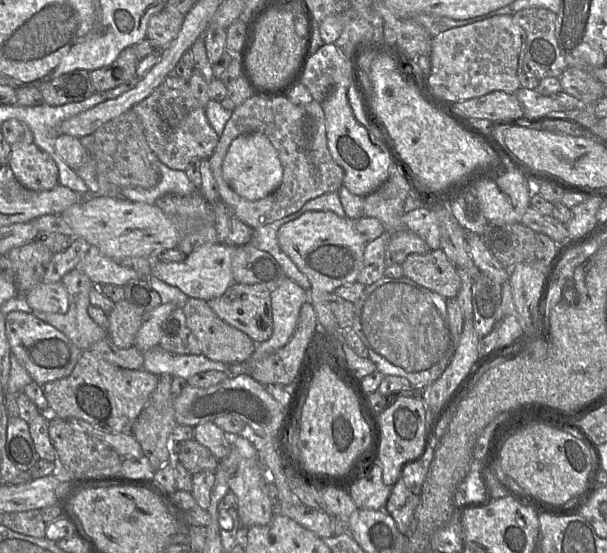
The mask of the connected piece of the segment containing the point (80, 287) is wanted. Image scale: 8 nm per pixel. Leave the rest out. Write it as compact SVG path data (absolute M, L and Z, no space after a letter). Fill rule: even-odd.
M73 269L66 274L60 281L68 292L69 306L64 314L46 313L37 310L30 310L37 318L43 322L55 327L57 330L65 334L70 341L79 349L87 350L94 343L108 338L106 329L97 325L88 315L88 307L90 306L89 293L95 286L92 281L84 273L77 269Z

